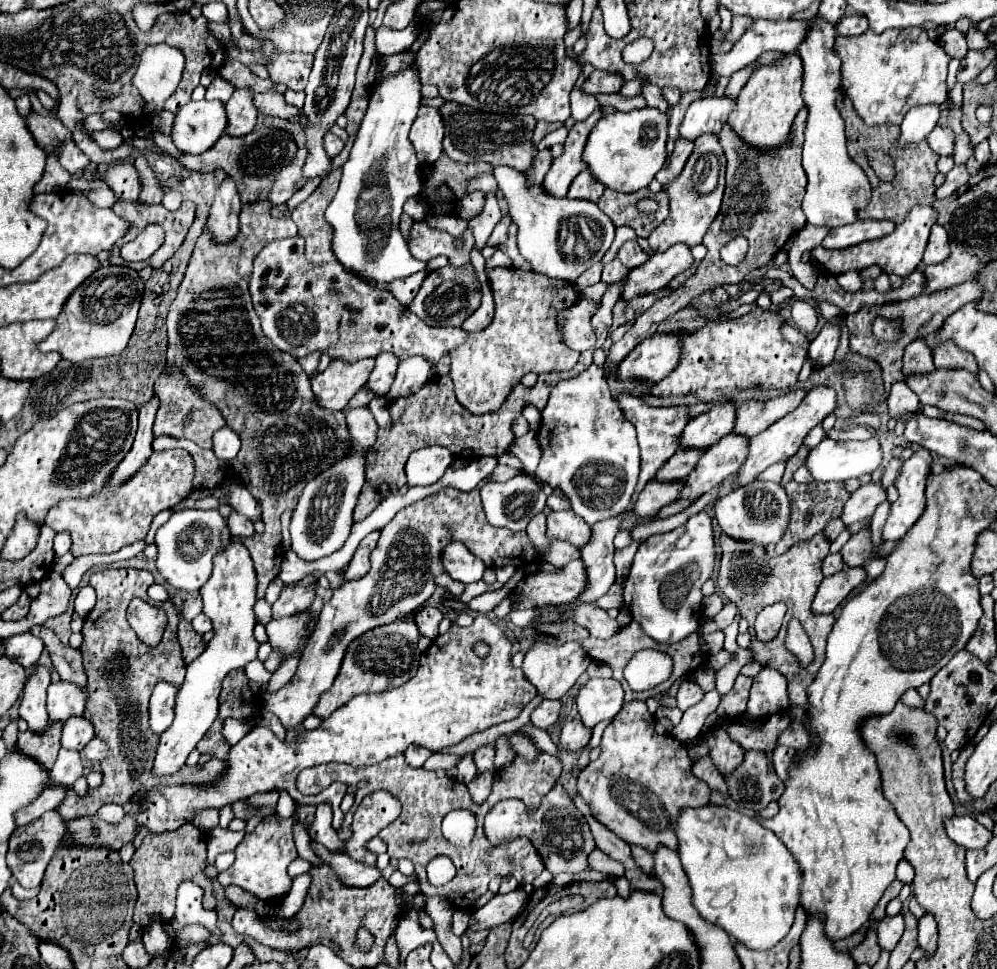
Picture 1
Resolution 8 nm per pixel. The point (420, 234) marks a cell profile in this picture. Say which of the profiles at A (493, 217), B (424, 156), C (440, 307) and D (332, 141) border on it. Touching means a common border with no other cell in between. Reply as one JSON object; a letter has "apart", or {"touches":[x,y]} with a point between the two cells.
{"A":{"touches":[473,235]},"B":"apart","C":{"touches":[458,266]},"D":"apart"}

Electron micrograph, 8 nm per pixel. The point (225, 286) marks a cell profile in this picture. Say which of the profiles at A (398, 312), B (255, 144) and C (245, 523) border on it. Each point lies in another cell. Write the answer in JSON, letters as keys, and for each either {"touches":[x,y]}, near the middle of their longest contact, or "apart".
{"A":{"touches":[248,282]},"B":{"touches":[254,202]},"C":{"touches":[244,536]}}

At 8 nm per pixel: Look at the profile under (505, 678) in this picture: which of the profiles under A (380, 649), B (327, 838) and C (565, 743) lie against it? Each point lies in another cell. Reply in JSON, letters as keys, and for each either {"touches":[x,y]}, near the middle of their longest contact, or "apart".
{"A":{"touches":[376,692]},"B":{"touches":[332,813]},"C":"apart"}

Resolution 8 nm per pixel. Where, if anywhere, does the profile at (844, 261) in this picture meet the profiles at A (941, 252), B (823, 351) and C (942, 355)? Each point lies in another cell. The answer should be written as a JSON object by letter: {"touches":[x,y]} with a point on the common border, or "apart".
{"A":{"touches":[926,243]},"B":"apart","C":"apart"}

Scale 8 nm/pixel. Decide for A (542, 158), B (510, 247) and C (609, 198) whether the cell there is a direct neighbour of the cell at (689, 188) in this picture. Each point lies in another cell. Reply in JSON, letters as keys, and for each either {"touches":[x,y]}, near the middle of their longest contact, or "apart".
{"A":"apart","B":"apart","C":{"touches":[668,213]}}

